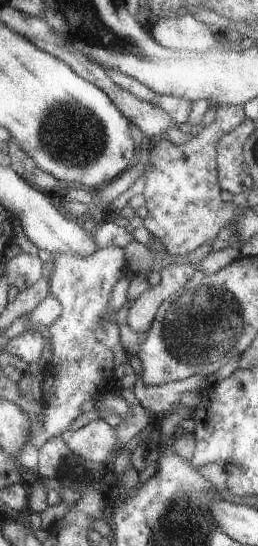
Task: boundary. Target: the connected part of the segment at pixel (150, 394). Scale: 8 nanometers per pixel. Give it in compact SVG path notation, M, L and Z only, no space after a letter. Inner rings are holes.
M195 374L190 378L168 384L147 385L142 377L138 377L131 390L142 406L152 416L170 415L181 405L181 397L187 391L206 389L206 376Z

